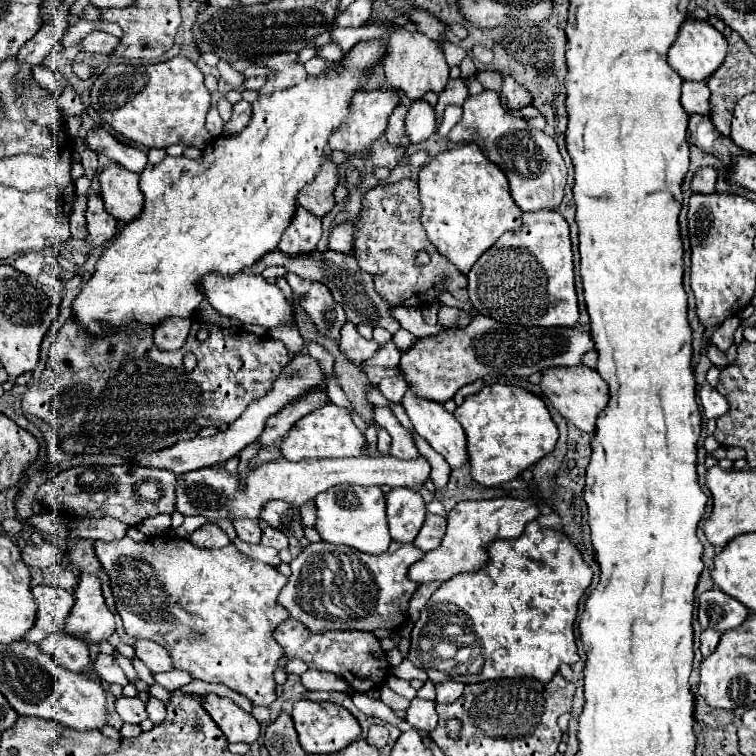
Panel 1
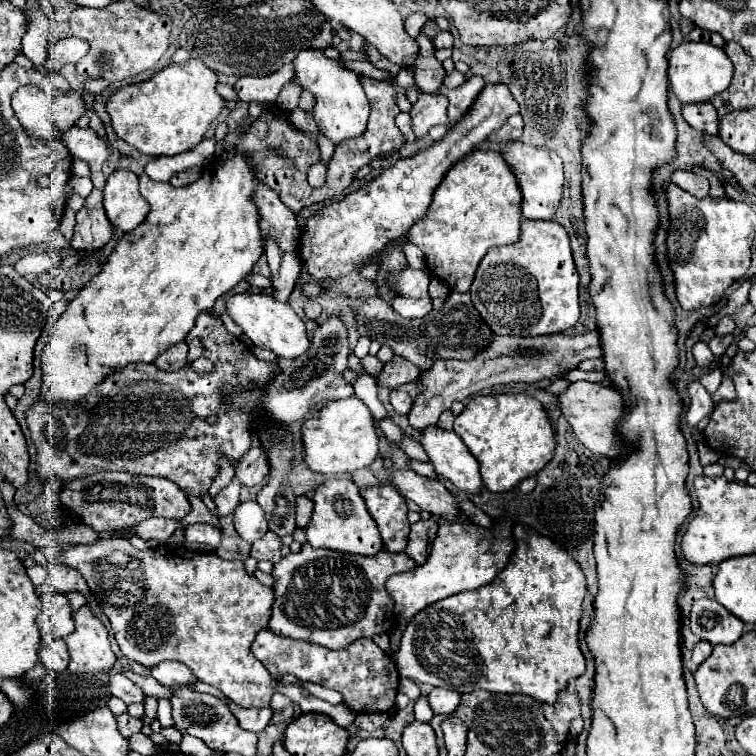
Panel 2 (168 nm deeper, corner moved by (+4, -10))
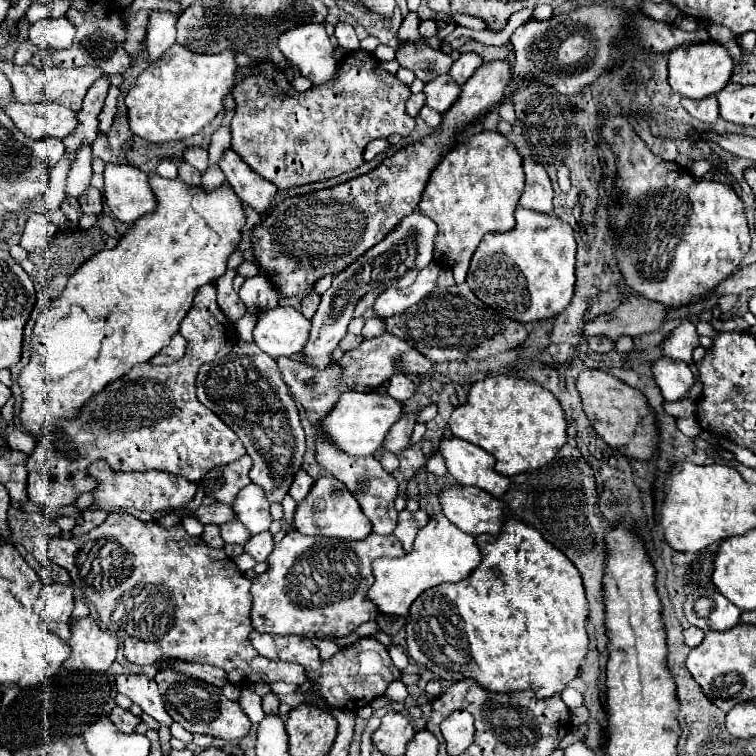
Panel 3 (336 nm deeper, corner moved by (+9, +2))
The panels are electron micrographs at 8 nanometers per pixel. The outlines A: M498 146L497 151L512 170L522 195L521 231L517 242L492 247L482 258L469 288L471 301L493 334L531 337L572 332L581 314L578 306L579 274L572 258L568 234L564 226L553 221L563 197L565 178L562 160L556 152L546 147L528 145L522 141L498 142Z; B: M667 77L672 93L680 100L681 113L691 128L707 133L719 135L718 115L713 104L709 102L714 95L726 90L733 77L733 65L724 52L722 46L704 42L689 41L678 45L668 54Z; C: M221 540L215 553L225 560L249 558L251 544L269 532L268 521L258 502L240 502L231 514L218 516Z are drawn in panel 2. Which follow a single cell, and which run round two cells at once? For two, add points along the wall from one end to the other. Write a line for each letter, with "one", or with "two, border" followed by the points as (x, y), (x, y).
A: two, border (521, 219), (537, 220), (552, 220)
B: two, border (708, 101), (694, 102), (681, 103)
C: two, border (233, 513), (232, 523), (234, 531), (250, 545)

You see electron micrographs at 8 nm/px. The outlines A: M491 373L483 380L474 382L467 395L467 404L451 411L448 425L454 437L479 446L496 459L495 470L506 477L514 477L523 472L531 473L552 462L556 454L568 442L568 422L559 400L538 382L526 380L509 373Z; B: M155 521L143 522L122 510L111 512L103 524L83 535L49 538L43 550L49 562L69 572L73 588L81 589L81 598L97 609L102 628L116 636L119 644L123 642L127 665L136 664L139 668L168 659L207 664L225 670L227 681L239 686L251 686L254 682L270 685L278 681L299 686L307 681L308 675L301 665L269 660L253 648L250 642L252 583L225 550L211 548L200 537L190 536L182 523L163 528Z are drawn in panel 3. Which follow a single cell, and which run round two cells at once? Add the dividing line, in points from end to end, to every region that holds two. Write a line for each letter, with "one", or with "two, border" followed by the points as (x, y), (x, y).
A: one
B: one

